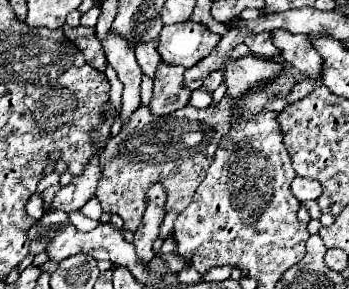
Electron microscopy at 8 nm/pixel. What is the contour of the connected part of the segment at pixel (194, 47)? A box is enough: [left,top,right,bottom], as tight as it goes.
[157,24,221,68]

